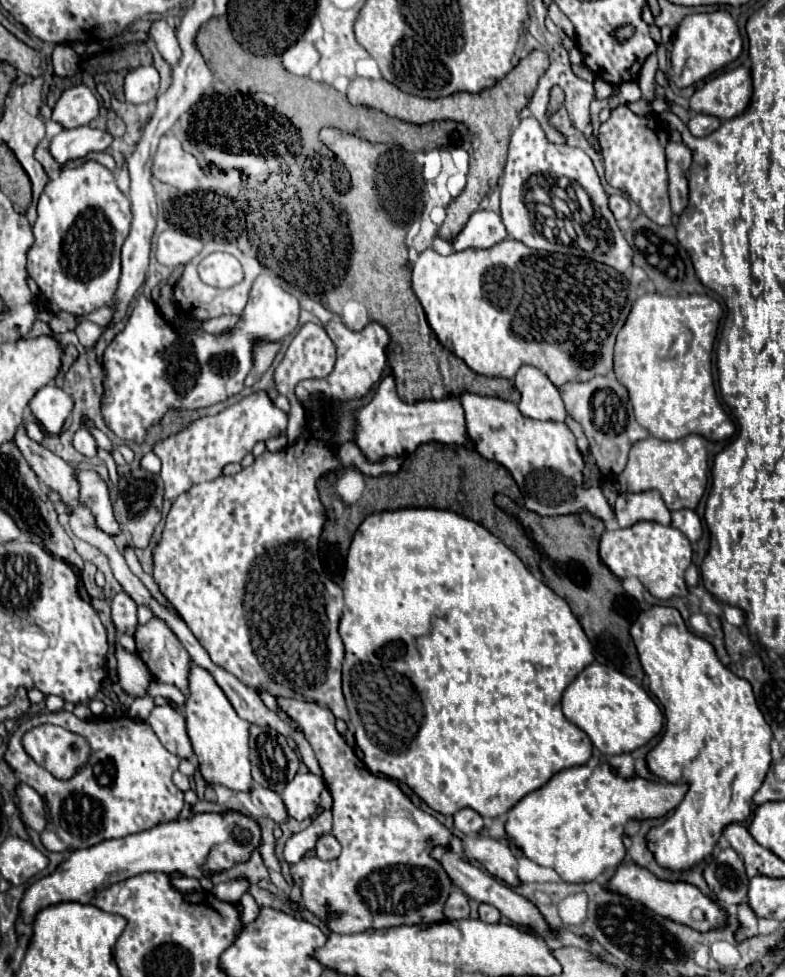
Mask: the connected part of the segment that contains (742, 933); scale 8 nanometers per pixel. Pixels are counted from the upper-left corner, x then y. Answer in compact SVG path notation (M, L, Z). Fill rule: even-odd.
M741 903L739 905L739 913L737 913L737 921L739 921L739 927L735 931L735 939L737 941L745 941L749 937L755 937L759 931L757 931L757 917L755 913L749 909L747 903Z

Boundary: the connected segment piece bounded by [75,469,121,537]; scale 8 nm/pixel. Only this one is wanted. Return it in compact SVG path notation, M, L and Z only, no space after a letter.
M75 469L77 483L79 483L79 499L89 507L97 527L105 531L109 537L121 533L121 525L113 511L113 501L109 493L109 485L99 477L97 471L91 469Z

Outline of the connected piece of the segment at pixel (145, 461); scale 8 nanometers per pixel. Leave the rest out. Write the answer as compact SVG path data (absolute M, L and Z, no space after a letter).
M149 452L141 459L141 467L149 472L159 474L161 461L153 452Z

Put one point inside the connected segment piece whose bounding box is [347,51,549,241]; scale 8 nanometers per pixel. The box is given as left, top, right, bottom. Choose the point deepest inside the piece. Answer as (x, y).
(491, 114)

